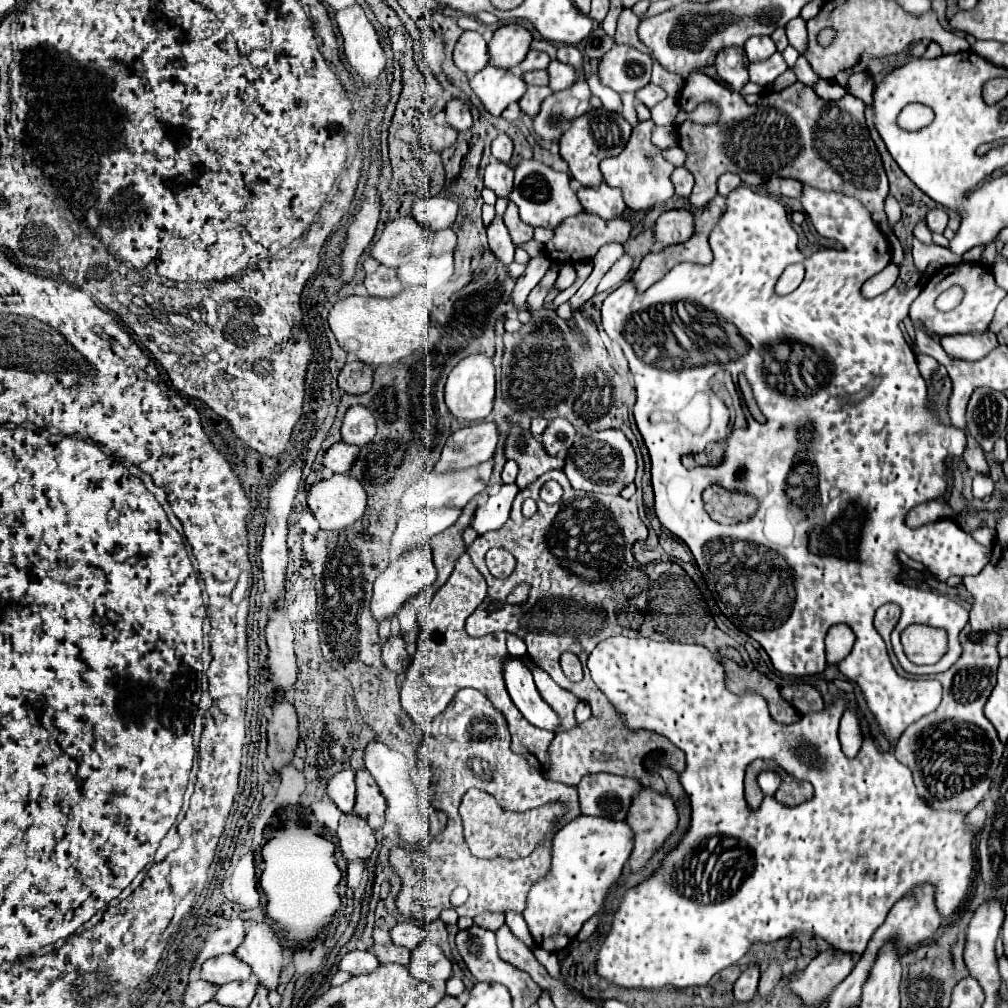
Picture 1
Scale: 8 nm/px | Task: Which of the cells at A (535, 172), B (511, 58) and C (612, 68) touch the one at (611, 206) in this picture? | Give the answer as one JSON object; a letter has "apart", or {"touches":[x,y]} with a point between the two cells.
{"A":{"touches":[579,201]},"B":"apart","C":"apart"}

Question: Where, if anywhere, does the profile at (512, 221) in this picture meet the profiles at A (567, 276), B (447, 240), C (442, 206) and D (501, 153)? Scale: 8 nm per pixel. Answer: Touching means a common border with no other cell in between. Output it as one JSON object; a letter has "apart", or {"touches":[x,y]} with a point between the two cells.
{"A":"apart","B":"apart","C":"apart","D":"apart"}

